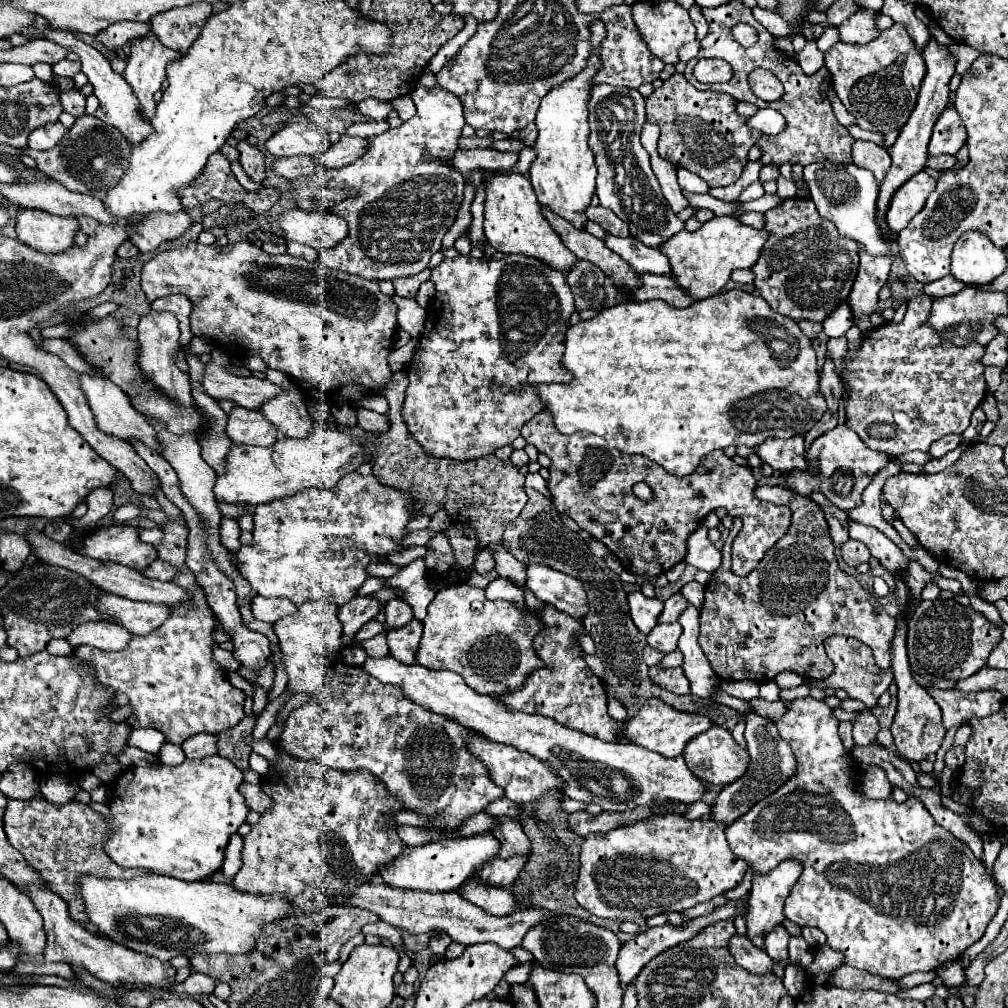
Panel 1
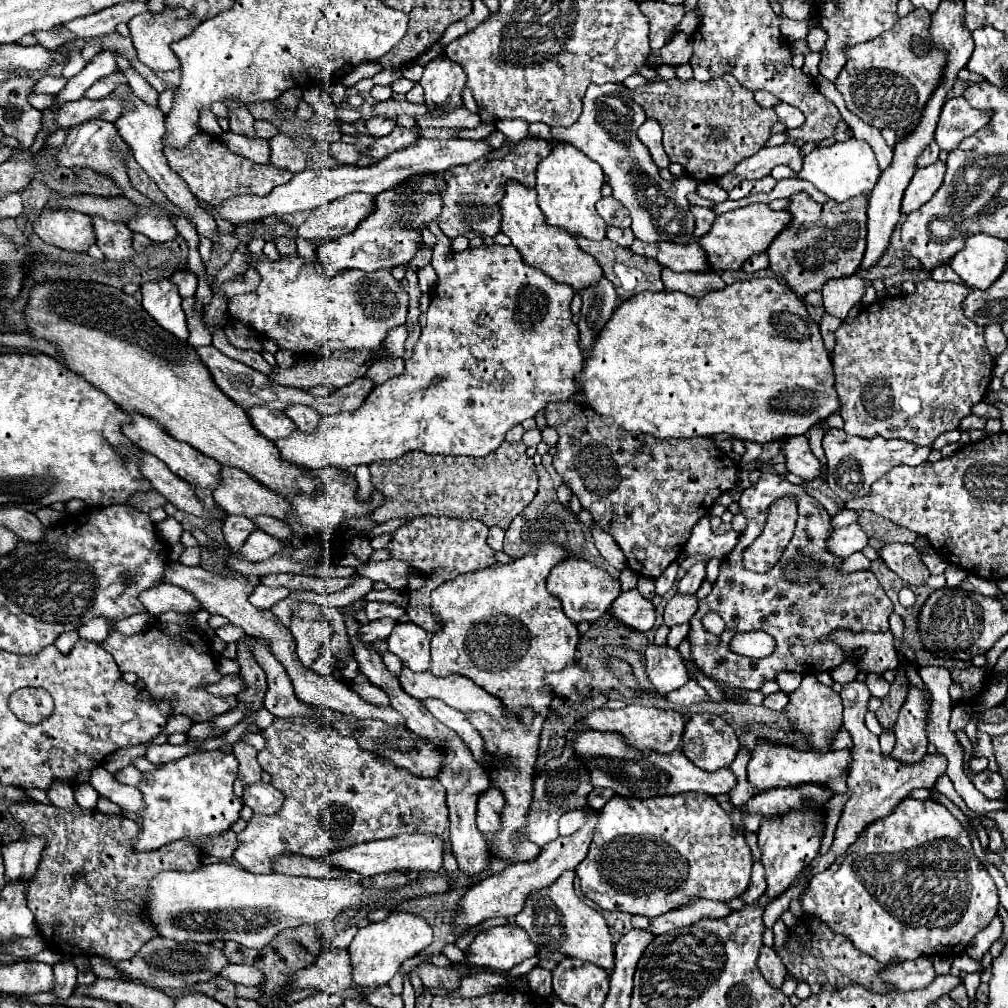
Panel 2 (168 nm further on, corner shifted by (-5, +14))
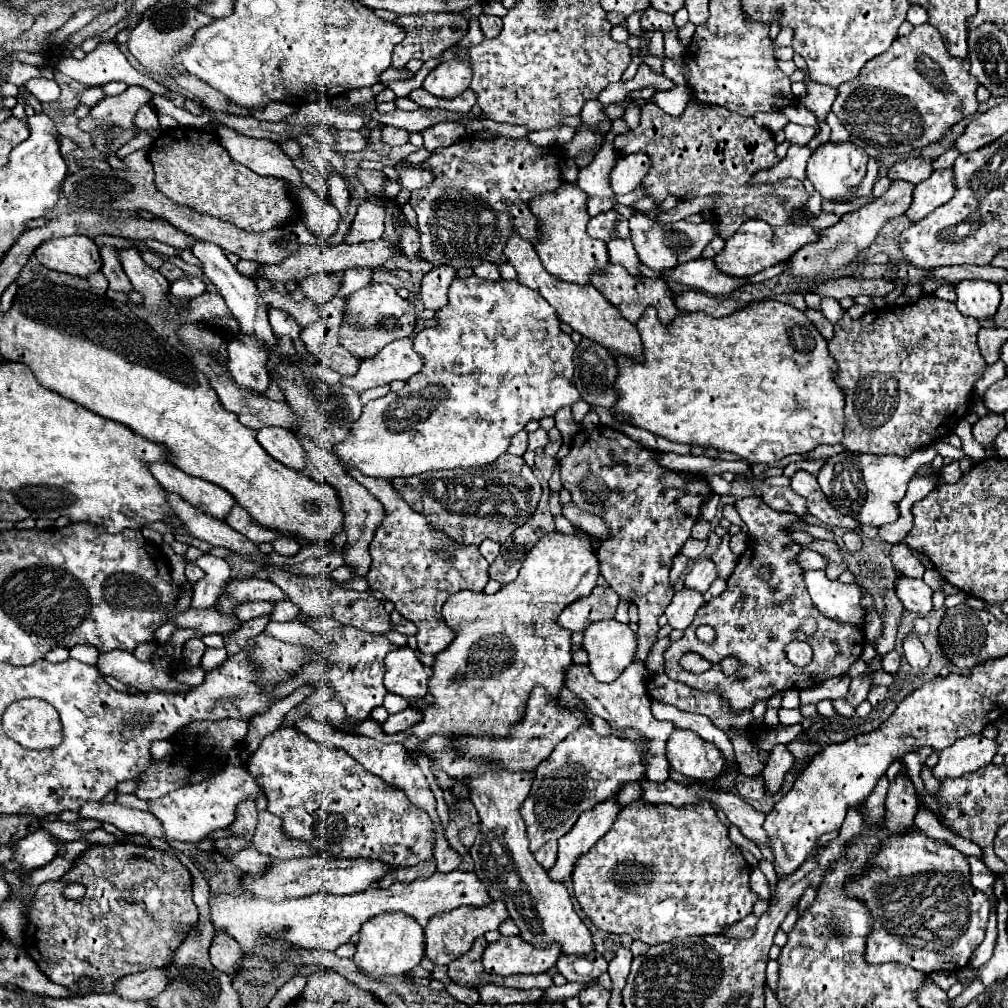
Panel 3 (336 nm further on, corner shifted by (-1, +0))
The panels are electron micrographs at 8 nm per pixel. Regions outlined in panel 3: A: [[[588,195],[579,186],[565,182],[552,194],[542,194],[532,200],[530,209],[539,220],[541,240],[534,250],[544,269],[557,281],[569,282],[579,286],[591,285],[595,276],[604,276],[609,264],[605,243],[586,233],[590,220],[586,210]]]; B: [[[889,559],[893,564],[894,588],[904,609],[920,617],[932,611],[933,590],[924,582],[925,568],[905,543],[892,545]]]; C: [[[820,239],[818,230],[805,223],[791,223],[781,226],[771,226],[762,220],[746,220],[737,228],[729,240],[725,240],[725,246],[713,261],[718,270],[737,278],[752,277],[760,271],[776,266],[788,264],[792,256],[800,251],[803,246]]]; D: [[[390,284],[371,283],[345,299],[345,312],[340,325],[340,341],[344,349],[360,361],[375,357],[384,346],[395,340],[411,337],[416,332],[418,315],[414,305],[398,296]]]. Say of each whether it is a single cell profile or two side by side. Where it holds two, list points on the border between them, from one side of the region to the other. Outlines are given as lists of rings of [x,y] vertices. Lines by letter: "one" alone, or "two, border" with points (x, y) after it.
A: one
B: two, border (922, 579), (920, 577), (901, 576), (894, 580)
C: one
D: one

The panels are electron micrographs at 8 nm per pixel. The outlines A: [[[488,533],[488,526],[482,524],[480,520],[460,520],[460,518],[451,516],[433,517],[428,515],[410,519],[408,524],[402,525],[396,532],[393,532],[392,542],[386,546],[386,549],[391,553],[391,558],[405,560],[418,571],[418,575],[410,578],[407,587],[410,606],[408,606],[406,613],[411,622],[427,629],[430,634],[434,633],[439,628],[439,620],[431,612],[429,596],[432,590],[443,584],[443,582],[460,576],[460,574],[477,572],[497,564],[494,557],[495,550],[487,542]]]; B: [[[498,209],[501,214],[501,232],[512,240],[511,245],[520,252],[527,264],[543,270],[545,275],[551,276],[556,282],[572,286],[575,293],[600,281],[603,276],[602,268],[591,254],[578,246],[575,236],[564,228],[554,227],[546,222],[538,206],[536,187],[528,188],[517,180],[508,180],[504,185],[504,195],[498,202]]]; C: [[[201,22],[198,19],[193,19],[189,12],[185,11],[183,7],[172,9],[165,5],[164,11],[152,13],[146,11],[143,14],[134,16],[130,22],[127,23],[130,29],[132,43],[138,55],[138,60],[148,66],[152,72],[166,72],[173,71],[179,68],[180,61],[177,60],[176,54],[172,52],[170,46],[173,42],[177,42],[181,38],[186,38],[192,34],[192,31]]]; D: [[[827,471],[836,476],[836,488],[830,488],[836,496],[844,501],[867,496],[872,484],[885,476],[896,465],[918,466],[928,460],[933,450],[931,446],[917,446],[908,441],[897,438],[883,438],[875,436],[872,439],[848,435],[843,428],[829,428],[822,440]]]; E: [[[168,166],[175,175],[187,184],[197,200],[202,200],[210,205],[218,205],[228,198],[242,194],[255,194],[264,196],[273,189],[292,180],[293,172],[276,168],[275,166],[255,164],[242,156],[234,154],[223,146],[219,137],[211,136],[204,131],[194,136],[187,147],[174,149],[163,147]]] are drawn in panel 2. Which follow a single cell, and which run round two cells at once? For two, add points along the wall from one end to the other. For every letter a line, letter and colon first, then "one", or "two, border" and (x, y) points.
A: one
B: one
C: one
D: one
E: one

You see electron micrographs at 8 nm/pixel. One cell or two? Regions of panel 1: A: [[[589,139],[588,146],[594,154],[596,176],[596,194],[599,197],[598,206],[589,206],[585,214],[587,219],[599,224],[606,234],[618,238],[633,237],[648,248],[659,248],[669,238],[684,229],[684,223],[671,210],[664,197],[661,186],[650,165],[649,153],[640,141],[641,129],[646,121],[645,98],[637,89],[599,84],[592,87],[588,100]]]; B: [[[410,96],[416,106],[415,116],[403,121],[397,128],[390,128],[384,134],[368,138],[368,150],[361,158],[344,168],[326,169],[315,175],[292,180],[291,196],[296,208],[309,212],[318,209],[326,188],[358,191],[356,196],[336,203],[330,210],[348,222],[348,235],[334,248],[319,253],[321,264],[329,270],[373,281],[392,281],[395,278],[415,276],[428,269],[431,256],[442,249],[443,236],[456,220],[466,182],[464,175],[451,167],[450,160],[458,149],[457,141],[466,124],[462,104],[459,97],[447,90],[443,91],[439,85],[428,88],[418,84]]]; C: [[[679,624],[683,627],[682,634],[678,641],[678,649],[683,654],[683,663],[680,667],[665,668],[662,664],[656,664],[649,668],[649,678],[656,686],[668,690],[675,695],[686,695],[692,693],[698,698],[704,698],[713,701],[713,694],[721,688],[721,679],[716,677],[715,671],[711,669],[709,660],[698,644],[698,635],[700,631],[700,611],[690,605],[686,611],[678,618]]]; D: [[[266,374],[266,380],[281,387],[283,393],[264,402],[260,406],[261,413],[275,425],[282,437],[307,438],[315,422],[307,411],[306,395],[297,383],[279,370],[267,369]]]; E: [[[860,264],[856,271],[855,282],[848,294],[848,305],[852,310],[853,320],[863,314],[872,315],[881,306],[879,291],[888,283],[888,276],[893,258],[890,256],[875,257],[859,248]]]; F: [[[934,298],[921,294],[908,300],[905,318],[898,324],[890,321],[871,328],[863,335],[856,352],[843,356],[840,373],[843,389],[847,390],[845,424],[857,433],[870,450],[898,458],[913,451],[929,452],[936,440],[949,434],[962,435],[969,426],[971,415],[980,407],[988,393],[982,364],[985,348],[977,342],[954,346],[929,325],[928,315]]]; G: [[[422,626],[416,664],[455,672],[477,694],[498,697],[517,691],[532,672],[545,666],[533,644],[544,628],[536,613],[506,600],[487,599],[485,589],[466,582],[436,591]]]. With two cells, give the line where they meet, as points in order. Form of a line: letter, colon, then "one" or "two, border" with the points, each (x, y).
A: two, border (600, 205), (610, 209), (628, 227), (630, 236)
B: one
C: two, border (681, 667), (689, 682), (690, 692)
D: one
E: one
F: one
G: one

